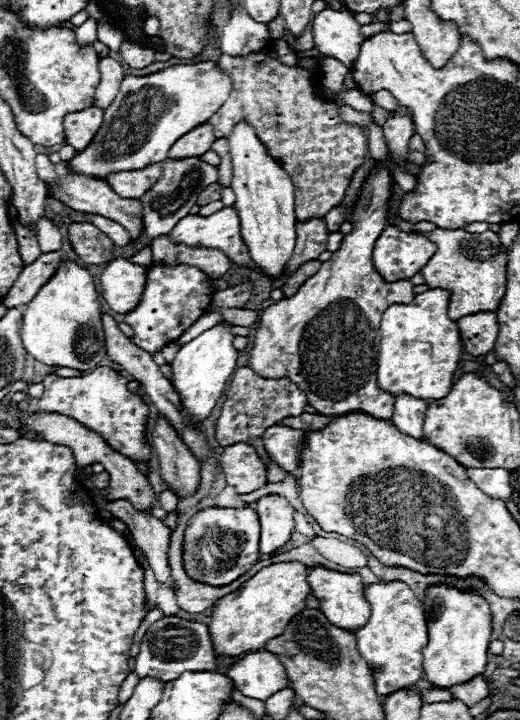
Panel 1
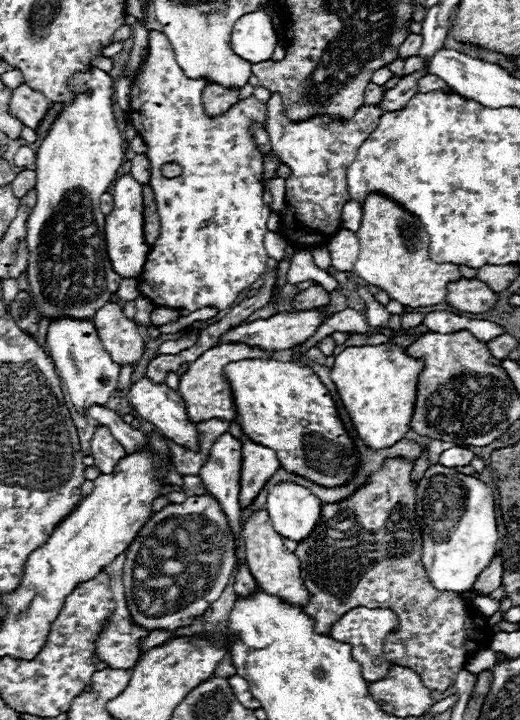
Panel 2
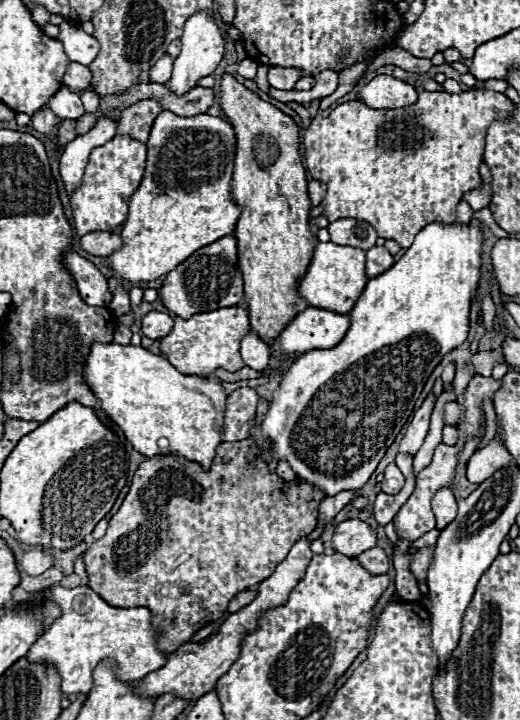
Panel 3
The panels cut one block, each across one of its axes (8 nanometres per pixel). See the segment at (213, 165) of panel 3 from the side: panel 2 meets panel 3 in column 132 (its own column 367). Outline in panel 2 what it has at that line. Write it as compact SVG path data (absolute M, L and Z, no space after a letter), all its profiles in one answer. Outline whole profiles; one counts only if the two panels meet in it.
M380 192L366 196L356 238L360 242L360 252L352 272L364 282L388 292L392 300L398 300L404 306L416 308L440 304L446 300L446 284L460 280L460 270L456 264L436 264L428 258L430 236L426 234L420 218Z

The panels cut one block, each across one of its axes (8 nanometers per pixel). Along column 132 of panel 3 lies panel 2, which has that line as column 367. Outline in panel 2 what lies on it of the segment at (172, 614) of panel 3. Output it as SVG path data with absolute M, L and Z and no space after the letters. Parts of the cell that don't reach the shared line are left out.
M386 458L386 460L382 462L380 470L376 470L372 476L368 476L368 480L366 480L362 486L358 486L356 492L354 492L352 496L348 496L348 498L344 498L344 500L340 500L340 502L334 502L334 504L322 504L322 512L320 512L320 520L322 520L322 522L316 524L316 528L310 532L308 538L304 538L302 542L298 542L294 554L296 554L296 558L300 560L300 574L302 574L304 586L306 586L306 590L310 592L310 600L308 600L308 604L304 606L304 610L308 612L308 616L312 616L312 618L316 620L316 632L328 634L330 628L332 628L332 624L334 624L336 620L340 620L340 616L344 616L348 610L356 608L356 606L372 608L372 604L388 604L388 606L378 606L378 608L390 608L390 610L396 614L396 618L398 618L400 622L398 622L396 632L390 632L388 638L386 638L386 642L384 642L384 652L386 652L386 656L392 660L392 664L398 664L398 666L404 666L404 668L414 670L414 672L422 678L422 682L424 682L424 686L426 686L428 690L444 692L446 688L450 688L450 686L454 684L458 672L462 670L460 666L464 666L476 652L480 652L482 648L488 648L488 646L490 646L494 632L490 632L488 618L484 618L474 606L468 606L468 604L462 600L462 596L460 596L458 592L436 590L436 588L432 586L432 582L430 582L430 578L428 578L428 574L426 574L426 570L424 570L424 564L422 564L422 532L420 532L418 520L414 520L414 518L416 518L416 508L414 508L414 506L416 506L416 492L414 492L414 490L416 490L416 480L412 480L412 468L414 468L414 462L410 462L410 460L406 460L406 458Z

